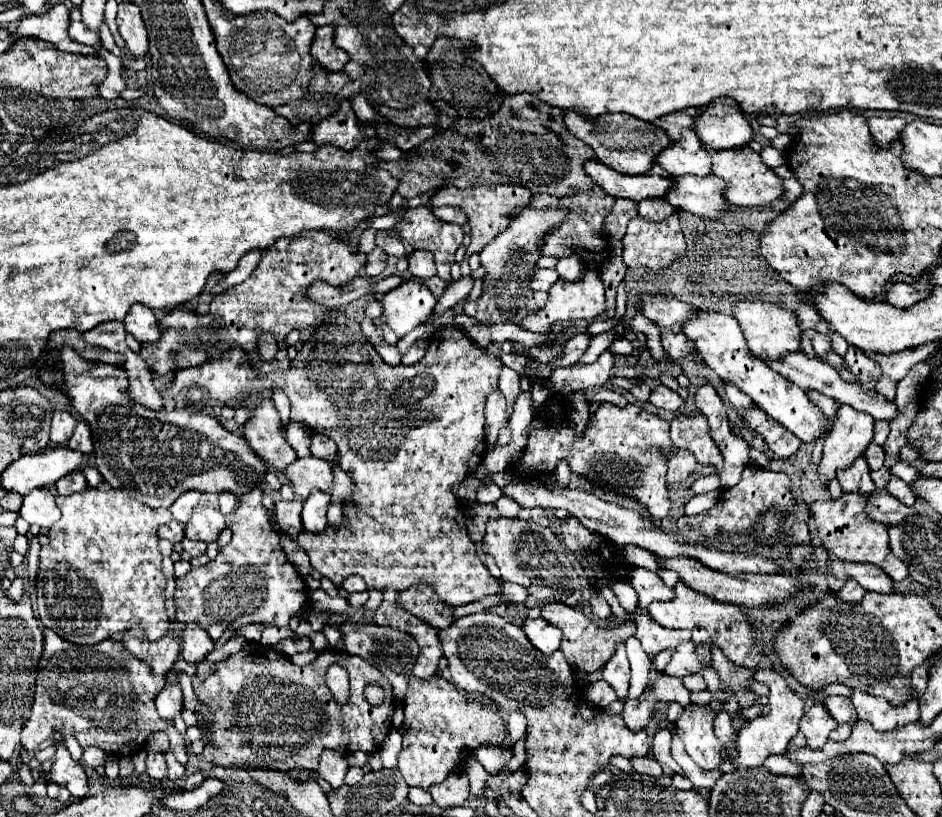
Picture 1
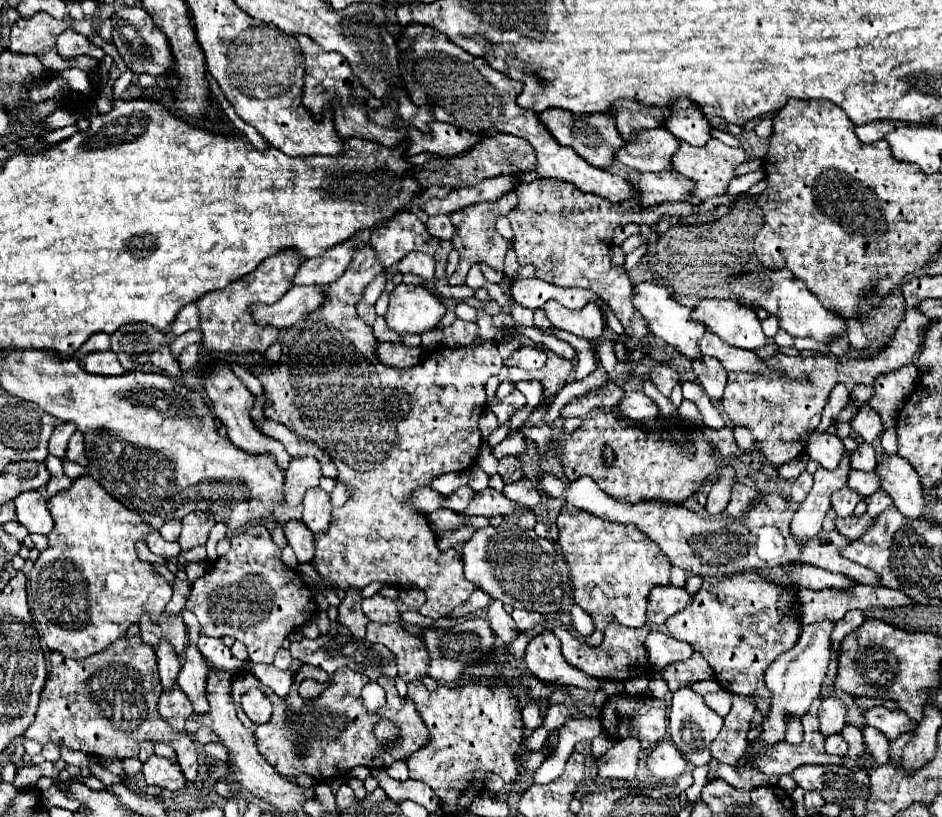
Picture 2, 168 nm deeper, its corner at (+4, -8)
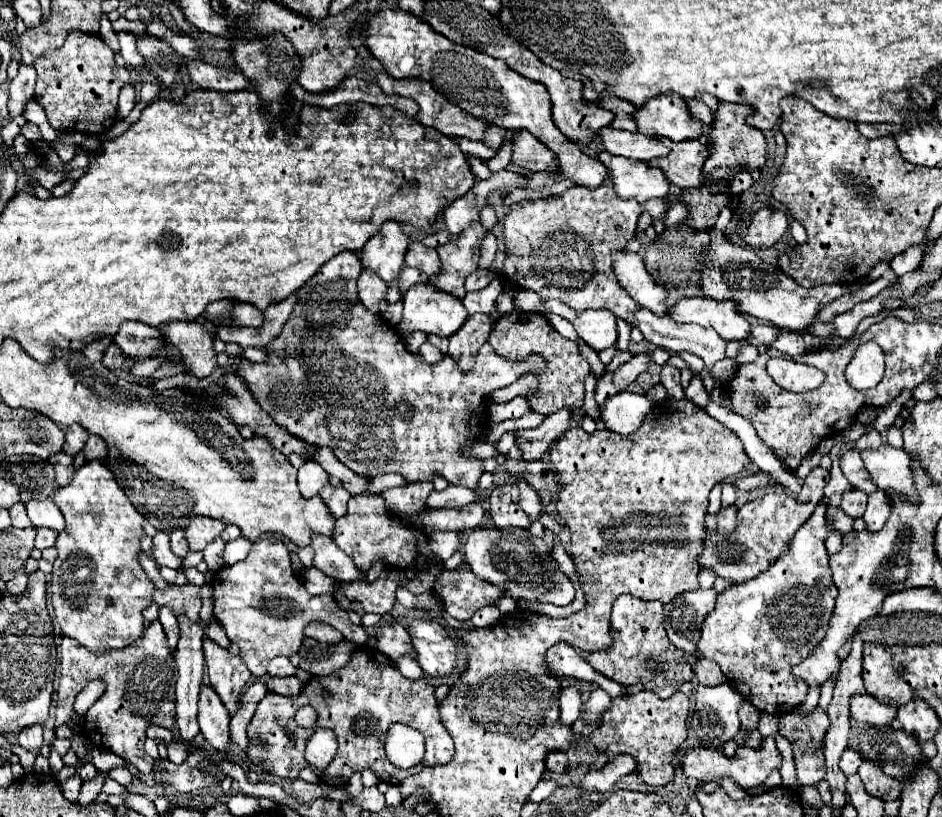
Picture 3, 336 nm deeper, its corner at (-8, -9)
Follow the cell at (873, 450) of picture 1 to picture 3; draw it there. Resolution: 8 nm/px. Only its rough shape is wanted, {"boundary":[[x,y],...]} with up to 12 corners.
{"boundary":[[871,427],[855,443],[857,449],[879,449],[881,435]]}

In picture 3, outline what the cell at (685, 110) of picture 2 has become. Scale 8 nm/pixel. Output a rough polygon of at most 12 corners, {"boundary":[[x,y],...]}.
{"boundary":[[677,93],[649,99],[637,131],[671,141],[699,139],[701,119]]}

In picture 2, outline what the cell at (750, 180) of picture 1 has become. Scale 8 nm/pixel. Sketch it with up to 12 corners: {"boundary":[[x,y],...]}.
{"boundary":[[681,142],[673,170],[695,182],[691,196],[725,194],[743,148]]}

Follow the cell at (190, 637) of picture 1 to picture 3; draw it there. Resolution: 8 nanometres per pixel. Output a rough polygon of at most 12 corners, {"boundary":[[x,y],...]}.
{"boundary":[[201,685],[199,727],[209,745],[227,751],[229,713],[211,685]]}

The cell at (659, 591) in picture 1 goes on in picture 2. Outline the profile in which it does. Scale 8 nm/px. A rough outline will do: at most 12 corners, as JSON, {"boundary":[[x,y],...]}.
{"boundary":[[655,586],[647,622],[663,626],[691,604],[691,594],[675,586]]}

